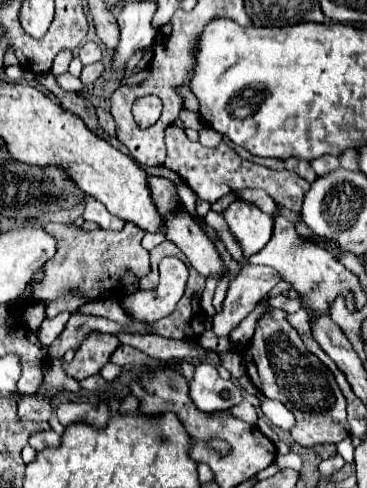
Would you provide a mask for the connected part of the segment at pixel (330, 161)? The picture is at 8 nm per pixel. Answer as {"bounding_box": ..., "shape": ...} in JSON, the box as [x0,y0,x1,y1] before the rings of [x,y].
{"bounding_box":[311,156,339,176],"shape":[[[323,156],[323,158],[315,160],[311,166],[313,166],[313,170],[315,170],[319,176],[323,176],[323,174],[339,168],[339,158],[335,158],[335,156]]]}

